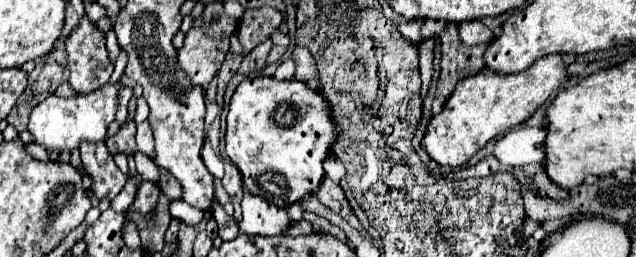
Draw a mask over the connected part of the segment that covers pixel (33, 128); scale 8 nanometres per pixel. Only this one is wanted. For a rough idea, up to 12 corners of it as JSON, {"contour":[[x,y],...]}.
{"contour":[[124,85],[32,109],[28,131],[50,151],[106,141]]}

